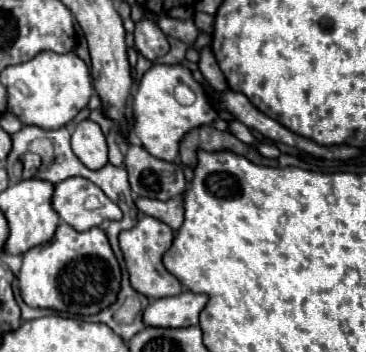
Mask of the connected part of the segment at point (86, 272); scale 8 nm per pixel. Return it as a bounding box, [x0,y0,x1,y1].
[19,223,121,315]

